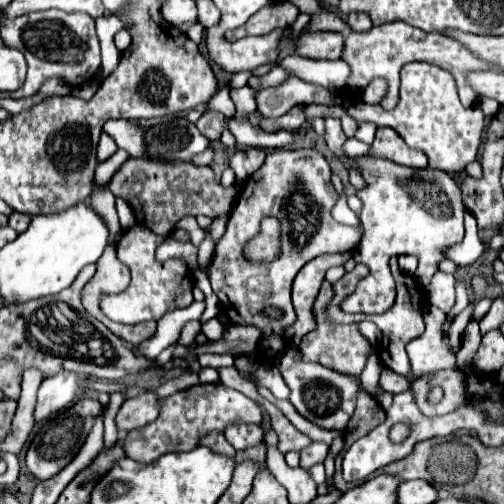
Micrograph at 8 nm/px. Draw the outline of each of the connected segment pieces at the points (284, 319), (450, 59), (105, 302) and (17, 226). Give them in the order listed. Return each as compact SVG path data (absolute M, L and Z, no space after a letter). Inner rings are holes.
M312 148L306 150L274 150L266 156L266 162L262 164L262 168L256 174L254 180L254 188L252 188L252 180L246 180L242 186L242 192L236 198L236 206L232 208L230 220L228 220L228 228L224 232L224 236L216 242L212 260L206 268L208 278L212 282L212 290L216 292L218 300L220 300L220 308L222 312L230 318L230 322L234 324L254 324L256 328L260 328L264 332L264 340L258 346L258 358L264 362L272 362L274 356L278 356L286 344L284 344L284 328L288 328L292 324L294 316L294 308L290 302L290 286L294 276L300 272L300 268L310 262L312 258L320 256L320 254L328 254L328 252L352 252L362 238L362 226L346 226L340 224L332 218L332 208L338 202L338 194L330 182L330 166L326 162L326 158ZM268 214L276 214L280 220L280 256L278 260L272 262L256 262L252 264L250 260L246 260L244 256L244 244L260 232L260 222L262 218L266 218ZM266 308L278 308L282 312L280 318L272 318L268 314L264 314Z
M404 22L374 26L372 30L362 32L362 34L358 34L358 32L346 34L346 48L344 48L342 58L352 68L352 74L350 74L348 84L346 84L348 92L354 92L356 88L366 88L374 78L384 78L388 82L388 94L386 94L386 108L388 110L392 110L398 104L400 68L404 64L408 64L408 60L428 60L432 64L442 66L444 70L450 70L456 76L458 94L460 94L460 100L466 108L470 108L474 104L474 100L478 98L478 94L468 84L468 74L480 72L480 70L496 70L494 64L480 60L458 40L444 36L444 34L438 34L438 32L424 32L424 30L414 28L410 24L404 24Z
M136 224L128 229L118 242L116 254L122 264L126 264L132 272L132 280L126 290L120 294L114 294L110 298L100 300L102 312L120 324L140 324L154 320L158 322L164 314L176 310L176 308L186 308L194 302L192 298L192 274L188 268L184 268L182 260L168 260L168 262L156 262L154 260L154 250L158 248L160 240L166 240L162 236L156 236L152 230L146 226Z
M14 212L12 216L10 216L10 222L8 222L8 226L12 226L18 234L20 232L24 232L26 228L28 228L28 222L30 222L30 216L24 216L24 214L18 214L18 212Z

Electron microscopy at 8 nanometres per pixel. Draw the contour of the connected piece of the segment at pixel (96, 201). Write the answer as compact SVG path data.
M106 186L96 188L96 190L92 192L92 196L90 196L92 208L106 220L106 224L108 224L108 228L110 228L110 244L112 244L112 240L114 240L118 228L120 228L120 224L118 224L118 216L116 216L114 200L116 200L116 198L110 194L110 190L108 190Z

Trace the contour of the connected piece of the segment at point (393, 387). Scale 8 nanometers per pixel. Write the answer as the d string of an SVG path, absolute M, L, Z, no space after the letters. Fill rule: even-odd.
M385 368L380 375L380 385L392 394L404 392L409 389L409 379L406 376L396 374L389 368Z

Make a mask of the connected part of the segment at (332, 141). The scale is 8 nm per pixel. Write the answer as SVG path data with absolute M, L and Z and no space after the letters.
M324 118L324 140L328 144L328 148L348 166L350 160L342 154L342 144L346 142L346 134L342 132L342 126L340 126L340 118Z

